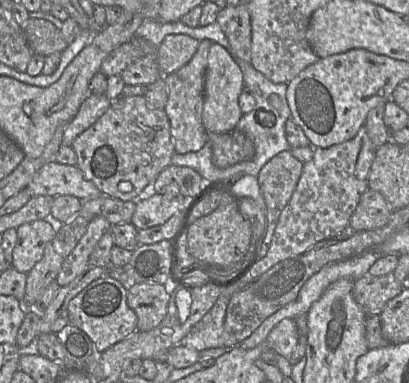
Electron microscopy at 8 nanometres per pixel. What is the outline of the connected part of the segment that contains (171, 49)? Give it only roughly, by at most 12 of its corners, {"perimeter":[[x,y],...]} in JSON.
{"perimeter":[[169,34],[158,45],[163,76],[187,64],[200,41]]}

